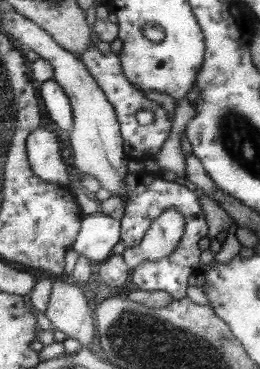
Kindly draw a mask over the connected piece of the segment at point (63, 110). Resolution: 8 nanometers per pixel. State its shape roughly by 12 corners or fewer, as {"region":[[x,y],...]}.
{"region":[[59,81],[41,87],[55,125],[73,131],[73,105]]}

